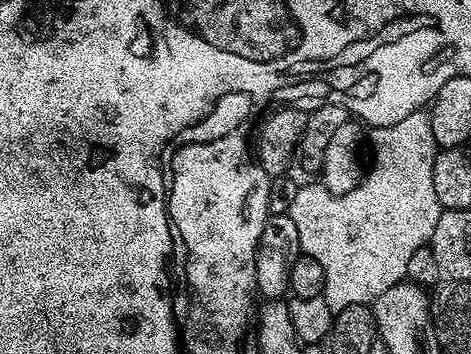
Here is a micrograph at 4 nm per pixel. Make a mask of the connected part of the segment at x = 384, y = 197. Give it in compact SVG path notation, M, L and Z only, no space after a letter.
M417 110L412 112L412 116L404 116L404 120L399 120L396 124L388 124L387 126L375 126L369 131L368 138L374 141L374 163L369 163L368 169L364 174L364 191L366 195L363 196L359 202L350 202L354 200L346 200L342 207L335 212L334 218L330 218L330 206L326 202L318 202L317 185L305 186L299 185L296 192L296 198L292 201L292 206L289 211L289 216L296 224L297 235L299 236L299 248L301 253L312 256L313 259L318 260L322 268L324 268L324 286L322 292L322 299L328 304L328 308L332 311L339 312L352 305L373 304L377 298L384 296L384 292L388 292L388 288L395 286L397 282L403 281L407 277L406 269L410 266L410 261L414 258L414 253L418 249L425 247L430 241L432 232L436 228L436 220L440 220L442 215L442 205L436 200L436 188L432 188L432 164L434 163L434 156L438 153L439 147L436 140L432 136L432 120L426 110Z

